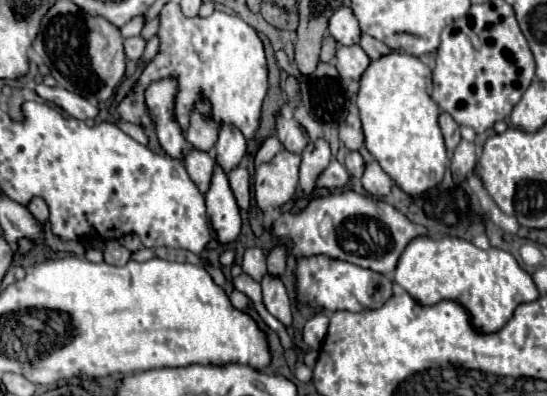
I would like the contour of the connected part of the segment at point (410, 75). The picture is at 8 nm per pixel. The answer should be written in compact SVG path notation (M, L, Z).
M388 53L370 63L360 81L356 105L362 117L366 149L390 179L410 197L436 187L446 171L448 155L438 127L440 107L432 101L432 71L412 55Z

